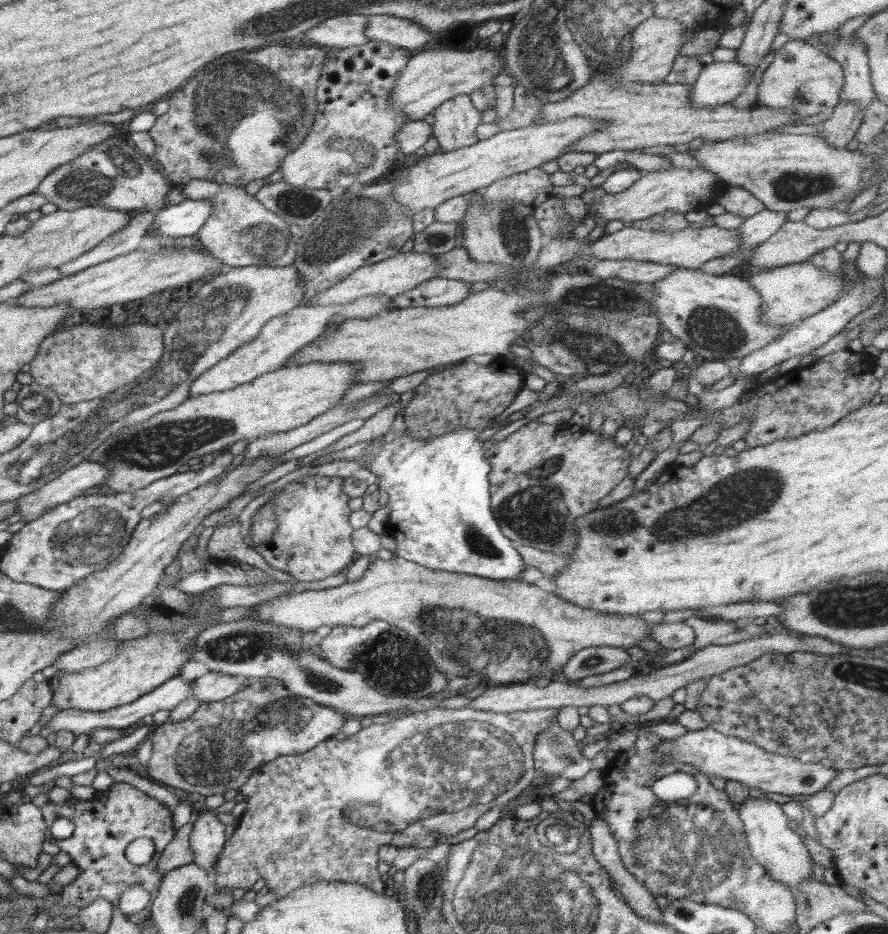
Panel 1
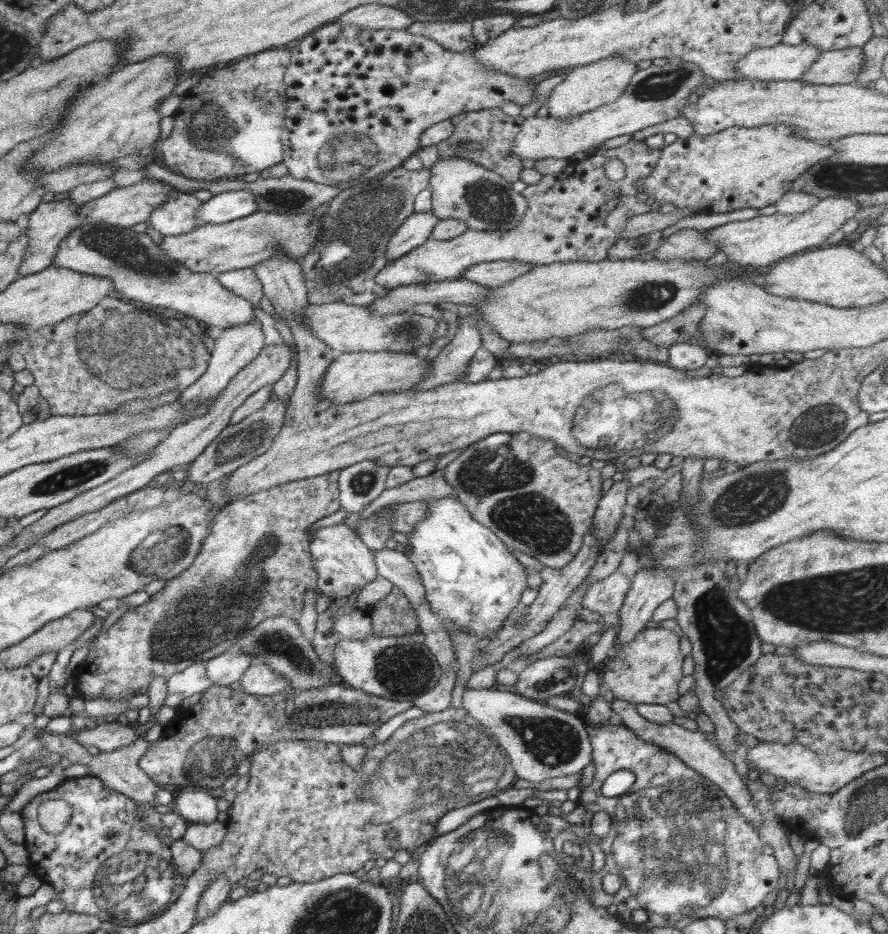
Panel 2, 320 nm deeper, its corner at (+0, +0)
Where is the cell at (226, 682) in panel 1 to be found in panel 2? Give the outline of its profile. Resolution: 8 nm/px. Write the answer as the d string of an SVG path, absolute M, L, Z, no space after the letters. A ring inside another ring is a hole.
M253 663L239 680L243 690L251 695L274 696L289 686L288 679L264 663Z

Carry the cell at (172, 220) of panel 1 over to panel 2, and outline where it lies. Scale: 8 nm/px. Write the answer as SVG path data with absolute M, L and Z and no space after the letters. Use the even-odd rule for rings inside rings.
M249 190L227 191L212 197L197 208L199 224L220 224L250 216L258 211L255 194Z

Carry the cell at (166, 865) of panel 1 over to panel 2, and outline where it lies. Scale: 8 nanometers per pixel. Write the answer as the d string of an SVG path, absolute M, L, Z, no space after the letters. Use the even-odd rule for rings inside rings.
M214 821L212 824L188 823L182 840L190 847L204 853L219 846L227 834L226 823Z

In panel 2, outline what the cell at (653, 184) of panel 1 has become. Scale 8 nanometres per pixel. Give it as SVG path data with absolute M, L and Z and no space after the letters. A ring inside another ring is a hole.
M766 124L756 128L731 127L706 136L698 136L692 133L688 138L676 139L672 144L666 145L662 148L656 168L654 168L651 174L646 177L645 186L641 189L641 194L650 203L656 202L655 204L658 204L659 206L666 203L672 203L678 209L687 208L691 211L702 212L704 214L730 212L745 207L760 209L764 208L764 206L778 202L778 199L782 198L782 195L789 190L791 182L796 180L796 178L798 178L807 168L814 166L814 164L821 160L826 160L827 158L834 156L836 153L834 147L831 147L824 142L821 143L799 137L793 128L782 126L782 124Z

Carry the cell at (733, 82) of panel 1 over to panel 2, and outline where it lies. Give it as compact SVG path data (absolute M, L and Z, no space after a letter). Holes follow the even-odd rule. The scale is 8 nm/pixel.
M778 43L772 47L755 48L736 63L735 69L739 74L738 79L800 81L822 51L821 48L809 44L794 46Z

